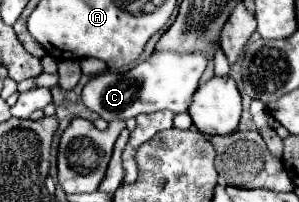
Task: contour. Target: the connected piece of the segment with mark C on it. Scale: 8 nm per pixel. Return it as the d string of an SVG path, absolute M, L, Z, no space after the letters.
M153 52L145 62L127 72L105 72L91 78L83 88L83 104L107 122L127 120L157 110L171 110L175 114L187 112L205 66L207 60L201 54Z

